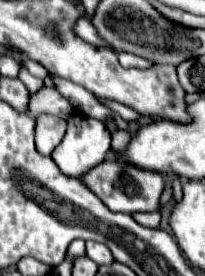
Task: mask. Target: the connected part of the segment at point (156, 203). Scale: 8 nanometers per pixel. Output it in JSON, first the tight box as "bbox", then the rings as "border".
{"bbox":[82,158,164,214],"border":[[[108,158],[102,164],[98,164],[98,168],[92,168],[88,174],[84,174],[82,180],[114,212],[134,214],[134,212],[156,212],[160,208],[160,196],[164,192],[162,174],[138,170],[130,164],[122,164],[118,160]]]}

